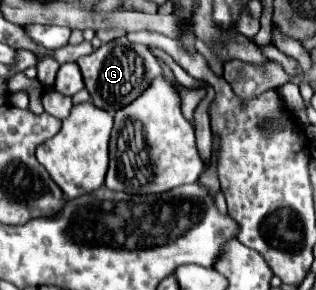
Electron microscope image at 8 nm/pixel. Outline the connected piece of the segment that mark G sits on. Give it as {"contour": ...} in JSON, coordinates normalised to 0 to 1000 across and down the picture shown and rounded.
{"contour":[[[392,124],[323,152],[278,193],[259,193],[247,207],[247,228],[259,241],[272,310],[291,331],[291,359],[335,386],[367,386],[373,372],[392,372],[399,359],[430,345],[475,297],[475,283],[513,255],[513,234],[481,179],[462,159],[424,152]]]}

